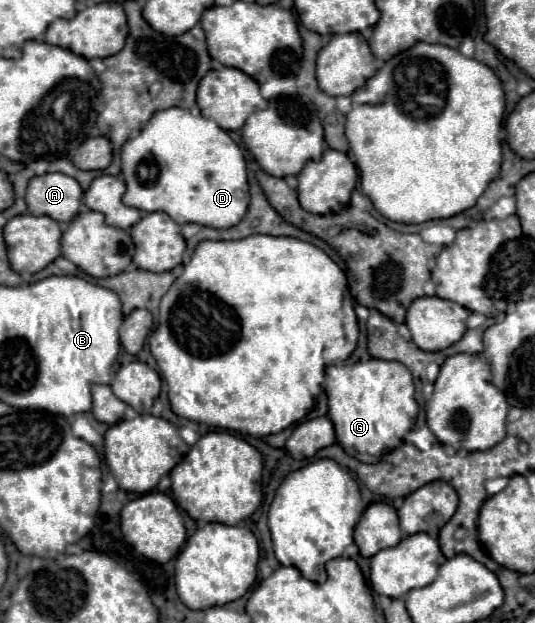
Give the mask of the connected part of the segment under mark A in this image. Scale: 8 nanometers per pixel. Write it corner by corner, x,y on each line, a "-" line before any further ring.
66,174
34,176
28,184
26,204
30,214
50,216
56,222
70,222
80,208
82,188

